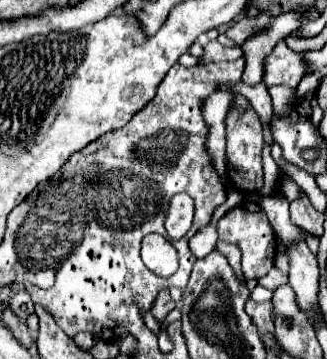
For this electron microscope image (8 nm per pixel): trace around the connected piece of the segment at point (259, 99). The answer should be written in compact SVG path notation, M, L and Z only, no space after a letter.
M237 83L231 91L237 91L237 93L243 93L249 101L251 101L251 107L255 109L255 113L261 117L261 121L267 121L273 113L273 107L271 107L271 95L267 91L267 87L261 85L255 85L255 87L249 87L245 83Z

